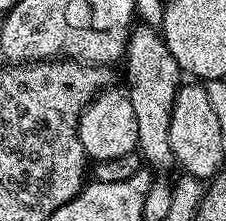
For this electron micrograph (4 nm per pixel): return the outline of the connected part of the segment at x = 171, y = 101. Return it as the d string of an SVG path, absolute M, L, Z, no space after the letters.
M141 25L134 26L133 30L129 33L129 40L125 45L125 54L123 56L123 64L124 63L126 83L124 86L127 88L131 106L135 109L135 122L139 125L137 151L142 160L144 160L150 168L169 166L172 168L175 160L173 158L173 150L169 144L171 141L171 113L175 105L177 88L182 86L183 83L181 66L177 64L175 57L171 57L171 49L167 49L165 39L161 36L160 30L158 30L156 26L141 27Z

